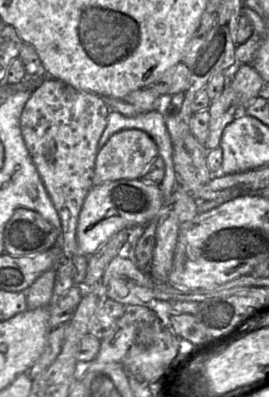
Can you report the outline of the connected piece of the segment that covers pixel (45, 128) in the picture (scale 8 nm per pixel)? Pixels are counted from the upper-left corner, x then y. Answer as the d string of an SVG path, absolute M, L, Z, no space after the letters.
M45 78L32 92L20 117L25 145L62 224L62 255L72 261L75 285L82 284L87 272L89 256L79 251L77 224L85 198L93 187L98 142L110 113L104 98L77 90L60 80Z

